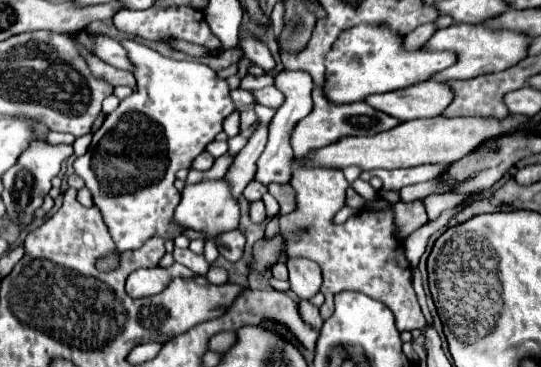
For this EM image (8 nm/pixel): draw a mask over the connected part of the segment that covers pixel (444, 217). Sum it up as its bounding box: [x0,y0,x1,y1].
[404,206,460,269]

